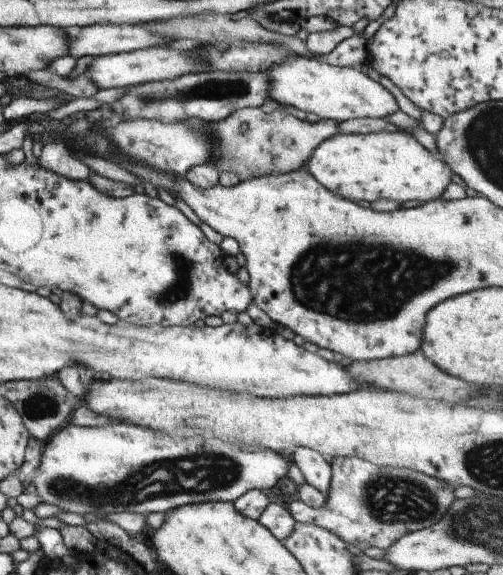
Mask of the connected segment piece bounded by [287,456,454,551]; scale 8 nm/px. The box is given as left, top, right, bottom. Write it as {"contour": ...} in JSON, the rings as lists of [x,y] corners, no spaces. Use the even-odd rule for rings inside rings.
{"contour":[[[336,456],[329,460],[331,480],[324,501],[318,507],[310,507],[303,501],[293,501],[288,506],[289,514],[295,521],[315,525],[335,536],[345,544],[356,546],[359,550],[365,548],[389,548],[407,533],[412,533],[431,526],[437,518],[441,518],[453,502],[453,486],[438,478],[423,476],[415,470],[407,468],[383,468],[373,466],[372,462],[352,456]]]}

